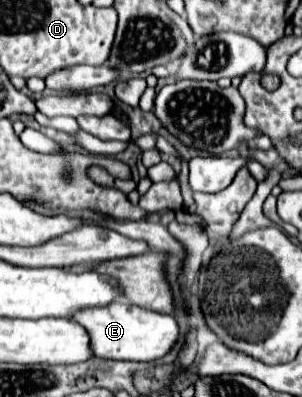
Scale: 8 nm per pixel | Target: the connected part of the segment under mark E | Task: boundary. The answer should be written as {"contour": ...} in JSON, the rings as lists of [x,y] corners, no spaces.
{"contour":[[[115,301],[115,305],[105,305],[99,309],[83,309],[71,317],[75,323],[85,327],[93,357],[103,359],[123,359],[123,361],[153,361],[161,359],[177,341],[179,327],[171,315],[155,313],[137,305],[127,305]]]}

